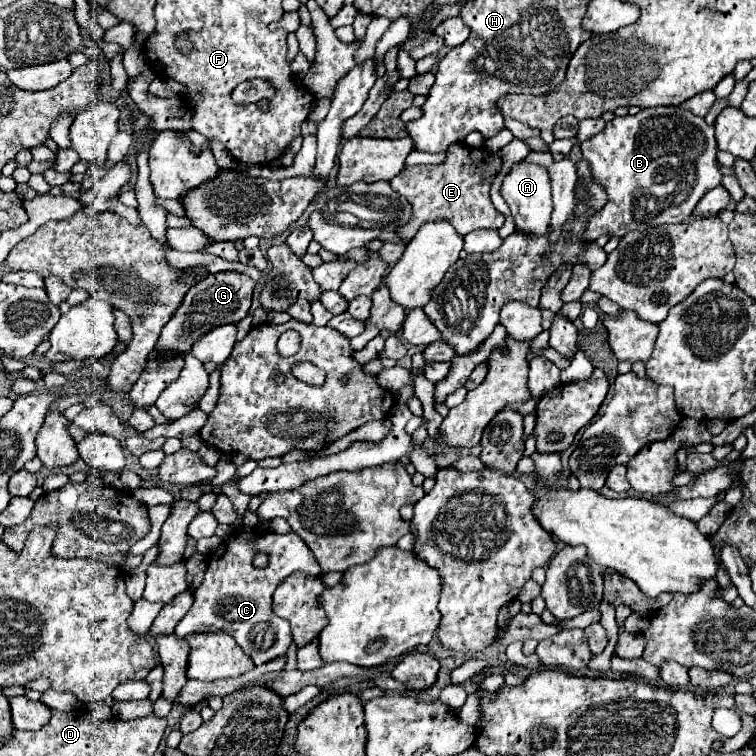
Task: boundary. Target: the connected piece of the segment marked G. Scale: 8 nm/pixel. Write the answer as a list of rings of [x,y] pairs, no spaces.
[[[238,272],[210,274],[198,284],[194,284],[186,294],[184,302],[180,304],[180,308],[174,312],[172,320],[162,328],[160,340],[156,342],[156,348],[150,356],[168,356],[168,352],[188,354],[192,350],[192,344],[198,340],[198,336],[208,334],[216,326],[240,322],[248,314],[254,286],[256,282],[252,278]]]

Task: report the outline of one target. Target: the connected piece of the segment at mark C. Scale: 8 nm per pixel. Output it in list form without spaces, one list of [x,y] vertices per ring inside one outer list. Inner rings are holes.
[[[248,528],[234,532],[210,558],[204,582],[198,590],[194,590],[194,606],[178,622],[174,634],[178,638],[186,638],[198,632],[226,632],[254,660],[256,666],[284,656],[292,642],[292,632],[286,620],[272,614],[272,594],[276,586],[294,570],[310,570],[312,576],[318,576],[318,562],[312,556],[312,550],[294,532],[286,536],[278,536],[274,532],[260,532],[260,536],[256,536],[256,530]],[[256,552],[268,554],[268,566],[264,570],[252,566]]]

